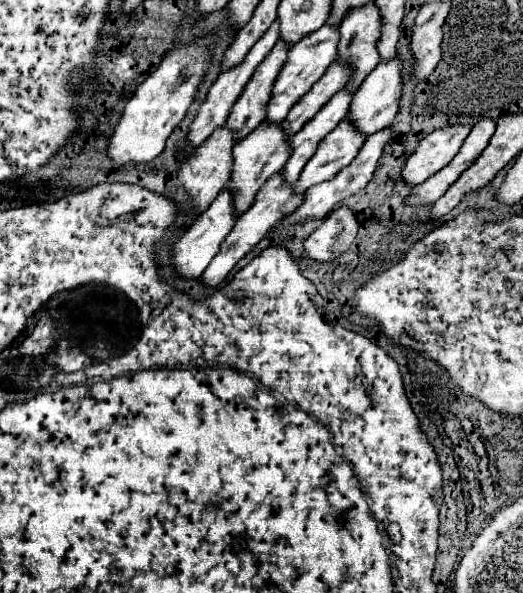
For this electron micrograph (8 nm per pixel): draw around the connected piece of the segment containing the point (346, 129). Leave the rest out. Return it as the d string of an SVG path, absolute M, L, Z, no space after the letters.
M342 121L332 133L328 133L320 141L314 157L302 169L298 183L294 183L294 191L302 193L316 183L332 179L338 171L352 163L362 143L362 135L354 135L354 127Z

